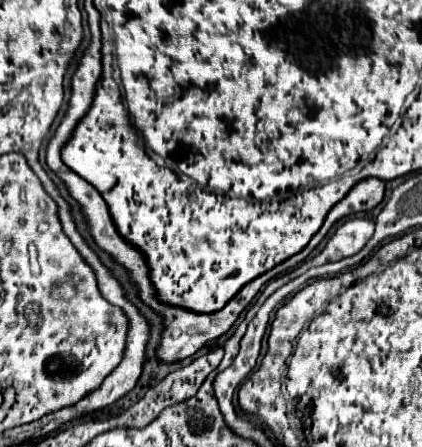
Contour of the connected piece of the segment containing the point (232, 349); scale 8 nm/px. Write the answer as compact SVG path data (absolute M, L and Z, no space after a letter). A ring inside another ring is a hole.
M240 324L240 326L236 328L236 332L234 332L234 334L228 338L228 342L226 342L226 346L224 346L224 348L226 348L224 360L222 360L222 362L220 362L220 366L216 368L218 372L220 372L220 370L224 370L226 366L230 366L230 362L232 362L232 360L234 360L234 356L238 354L240 340L242 340L242 336L244 336L244 332L246 332L246 326L248 326L248 324Z

